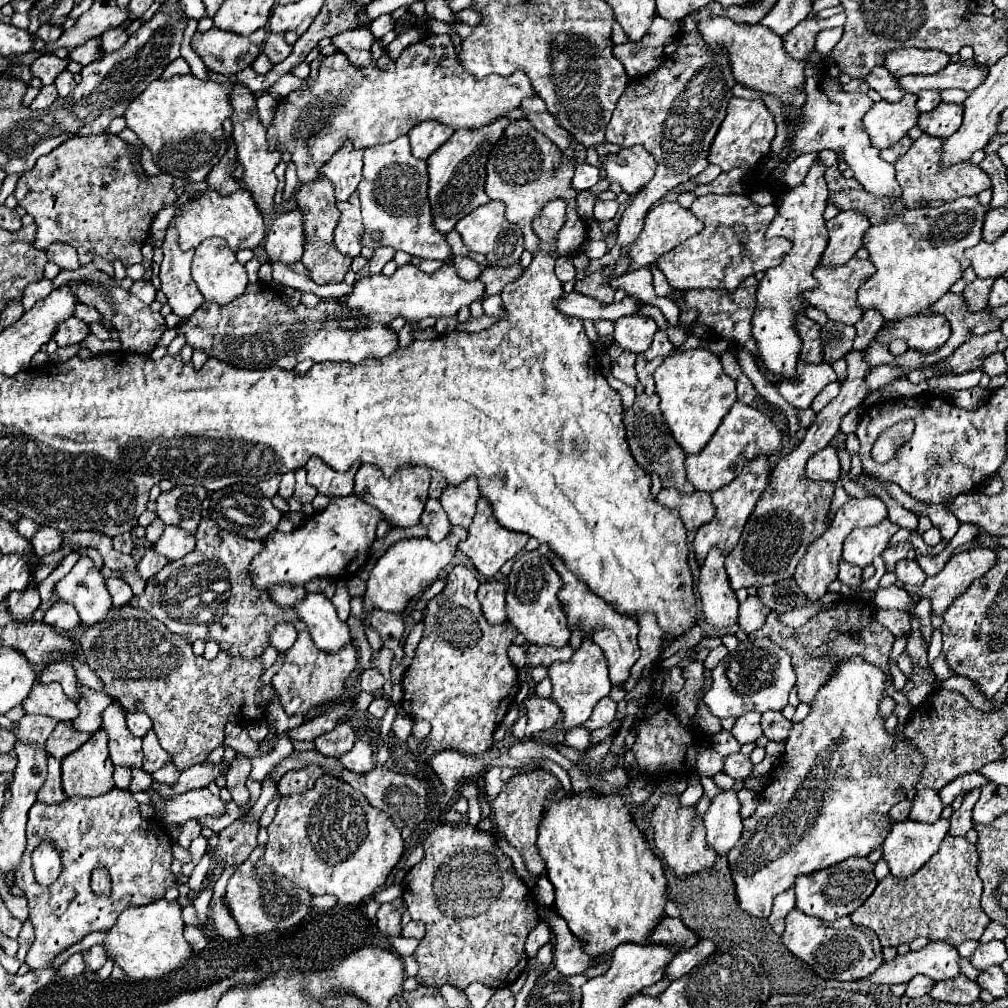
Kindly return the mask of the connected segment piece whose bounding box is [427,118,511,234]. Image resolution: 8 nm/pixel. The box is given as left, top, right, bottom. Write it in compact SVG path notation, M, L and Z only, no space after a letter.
M501 118L475 130L455 130L453 136L435 154L429 156L427 160L429 200L433 206L433 222L437 224L437 230L441 230L443 234L453 230L463 216L491 202L491 198L485 194L485 178L487 178L485 166L491 150L501 140L509 124L511 118Z

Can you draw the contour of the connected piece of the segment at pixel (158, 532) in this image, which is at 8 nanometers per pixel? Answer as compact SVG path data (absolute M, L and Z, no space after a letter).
M156 518L149 526L146 527L145 539L154 544L162 535L165 524Z

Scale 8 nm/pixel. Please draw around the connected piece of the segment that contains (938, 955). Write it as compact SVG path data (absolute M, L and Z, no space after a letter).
M929 942L923 950L907 952L905 956L897 956L893 962L881 964L869 980L873 984L907 984L917 974L935 982L961 974L957 946L949 942Z

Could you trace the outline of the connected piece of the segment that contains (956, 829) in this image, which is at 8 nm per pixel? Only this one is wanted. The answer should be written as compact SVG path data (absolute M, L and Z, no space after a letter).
M971 790L969 794L965 794L963 798L963 804L959 810L955 810L951 814L951 826L949 826L949 834L957 834L957 836L965 836L969 832L969 828L973 826L973 820L971 820L971 810L975 806L979 798L979 790Z

